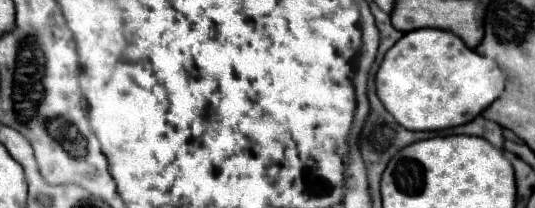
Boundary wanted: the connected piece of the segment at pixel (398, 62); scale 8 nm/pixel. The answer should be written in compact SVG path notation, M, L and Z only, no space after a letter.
M420 28L404 34L384 56L376 74L378 98L408 130L444 130L472 122L504 92L504 70L470 50L454 32Z

